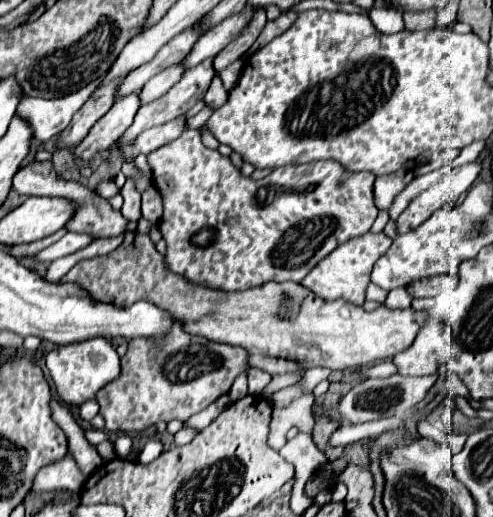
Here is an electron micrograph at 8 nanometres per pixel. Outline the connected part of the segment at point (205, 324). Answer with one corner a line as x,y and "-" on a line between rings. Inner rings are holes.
134,231
128,233
124,243
112,253
76,263
60,283
76,283
86,289
94,301
112,303
116,307
128,307
142,299
150,301
170,313
174,321
182,321
184,331
190,335
244,347
248,351
246,371
236,377
228,393
230,401
248,395
250,367
268,371
270,375
318,365
332,371
358,371
406,351
428,319
426,311
414,311
412,307
388,309
380,305
368,313
344,299
322,301
300,283
288,281
268,281
260,287
234,293
192,287
164,267
164,259
154,249
148,235
138,235

